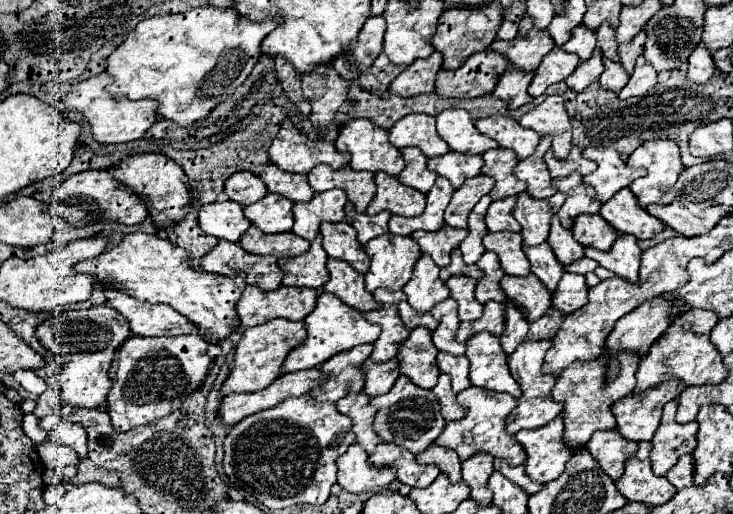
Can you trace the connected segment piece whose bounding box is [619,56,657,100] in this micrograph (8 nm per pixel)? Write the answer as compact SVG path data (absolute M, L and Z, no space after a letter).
M639 56L635 62L633 76L629 78L627 86L619 92L619 100L627 100L631 96L641 96L651 86L655 86L655 82L657 82L657 72L653 70L653 66L643 56Z

